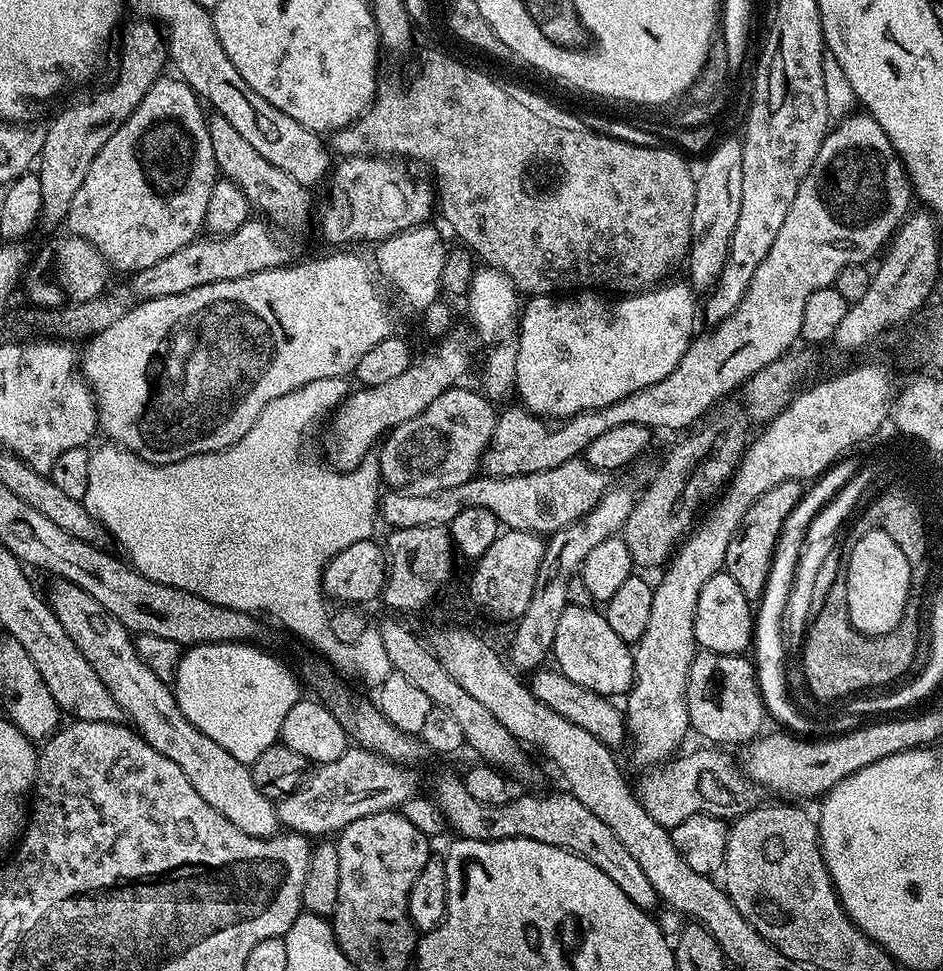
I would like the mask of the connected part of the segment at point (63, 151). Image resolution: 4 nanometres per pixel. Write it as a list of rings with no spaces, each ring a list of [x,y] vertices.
[[[147,17],[132,20],[122,34],[114,82],[102,87],[99,92],[78,95],[45,131],[36,170],[42,191],[40,212],[44,226],[61,225],[67,219],[74,195],[90,170],[90,163],[94,162],[98,151],[113,137],[115,130],[120,129],[122,122],[137,108],[150,86],[163,75],[165,64],[167,66],[169,63],[168,45],[160,26]]]

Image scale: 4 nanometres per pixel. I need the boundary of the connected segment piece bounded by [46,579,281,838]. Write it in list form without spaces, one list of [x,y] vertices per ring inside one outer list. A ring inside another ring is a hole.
[[[57,579],[52,588],[52,597],[47,597],[46,603],[52,608],[52,613],[62,624],[62,630],[70,634],[74,646],[82,650],[82,658],[94,666],[94,674],[102,678],[106,690],[114,694],[114,702],[118,702],[121,713],[131,722],[158,754],[166,754],[186,778],[190,778],[190,786],[196,793],[222,818],[234,822],[238,830],[251,836],[277,835],[281,827],[280,819],[276,816],[276,804],[258,786],[254,786],[252,769],[249,765],[238,762],[234,754],[222,750],[214,738],[206,738],[198,726],[194,726],[182,714],[176,701],[176,694],[171,683],[161,680],[154,670],[139,657],[133,633],[114,614],[110,614],[86,590],[74,586],[68,580]]]

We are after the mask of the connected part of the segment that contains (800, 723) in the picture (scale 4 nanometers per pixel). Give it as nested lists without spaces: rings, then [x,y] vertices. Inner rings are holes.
[[[802,504],[794,506],[782,524],[782,534],[778,534],[778,546],[774,550],[774,562],[770,566],[770,578],[766,578],[766,590],[758,601],[754,612],[754,663],[756,678],[760,682],[760,693],[764,699],[764,706],[769,717],[777,720],[781,729],[801,738],[813,735],[817,721],[804,716],[792,704],[788,695],[787,678],[785,676],[786,662],[784,662],[784,648],[786,637],[782,634],[780,623],[785,619],[787,599],[795,578],[795,568],[798,566],[800,555],[807,543],[814,525],[821,519],[825,508],[820,504]]]

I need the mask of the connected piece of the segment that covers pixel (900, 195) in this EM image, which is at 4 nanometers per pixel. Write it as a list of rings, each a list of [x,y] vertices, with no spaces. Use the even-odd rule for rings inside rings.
[[[849,114],[843,117],[837,123],[840,125],[837,128],[835,125],[825,136],[818,150],[818,158],[814,158],[814,166],[810,166],[806,178],[802,178],[798,186],[798,194],[794,194],[794,202],[786,214],[786,222],[782,222],[782,230],[778,230],[778,238],[774,238],[774,246],[770,246],[770,254],[762,258],[762,266],[758,266],[758,270],[754,272],[754,278],[734,314],[730,314],[723,322],[708,330],[712,332],[706,333],[705,336],[697,335],[689,344],[686,354],[682,354],[676,369],[666,378],[610,406],[580,412],[577,416],[567,417],[563,422],[552,423],[535,416],[523,406],[501,411],[496,433],[492,435],[492,441],[484,451],[483,475],[521,476],[562,466],[562,462],[577,459],[587,450],[590,442],[598,438],[598,434],[606,434],[606,430],[614,430],[614,426],[633,424],[653,430],[688,427],[691,429],[697,421],[707,417],[717,407],[715,404],[723,396],[730,395],[735,388],[737,391],[751,376],[758,374],[762,366],[770,366],[770,362],[785,355],[791,349],[788,347],[800,340],[802,310],[806,310],[806,301],[809,300],[810,294],[814,294],[814,290],[833,287],[838,274],[842,274],[846,266],[867,265],[868,259],[876,251],[879,253],[891,241],[893,232],[900,227],[904,217],[909,215],[913,207],[911,204],[914,204],[913,186],[908,181],[908,173],[904,170],[904,163],[900,161],[899,154],[894,150],[890,138],[886,138],[886,130],[882,130],[882,126],[878,126],[878,122],[874,122],[872,116],[856,115]]]

